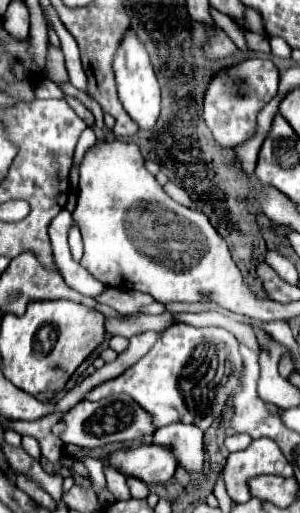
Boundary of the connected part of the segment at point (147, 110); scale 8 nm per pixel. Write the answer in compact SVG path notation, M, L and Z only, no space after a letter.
M131 28L125 32L125 36L119 44L119 50L115 52L113 70L115 70L119 100L121 100L123 108L131 114L131 118L135 118L139 128L143 128L143 130L153 128L159 118L159 110L161 110L161 90L159 90L155 70L151 66L149 54L147 54L143 42L139 40L139 36Z

